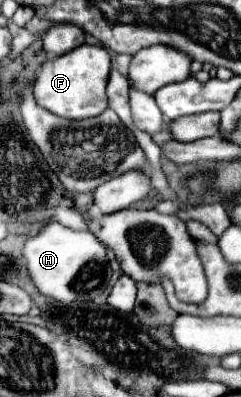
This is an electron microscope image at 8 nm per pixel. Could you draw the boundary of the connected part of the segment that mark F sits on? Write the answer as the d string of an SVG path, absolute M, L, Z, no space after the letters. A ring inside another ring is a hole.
M81 45L61 57L45 61L39 67L39 73L33 81L35 101L49 113L63 119L79 121L79 119L97 117L107 109L105 85L109 79L109 69L111 69L111 59L105 47Z

